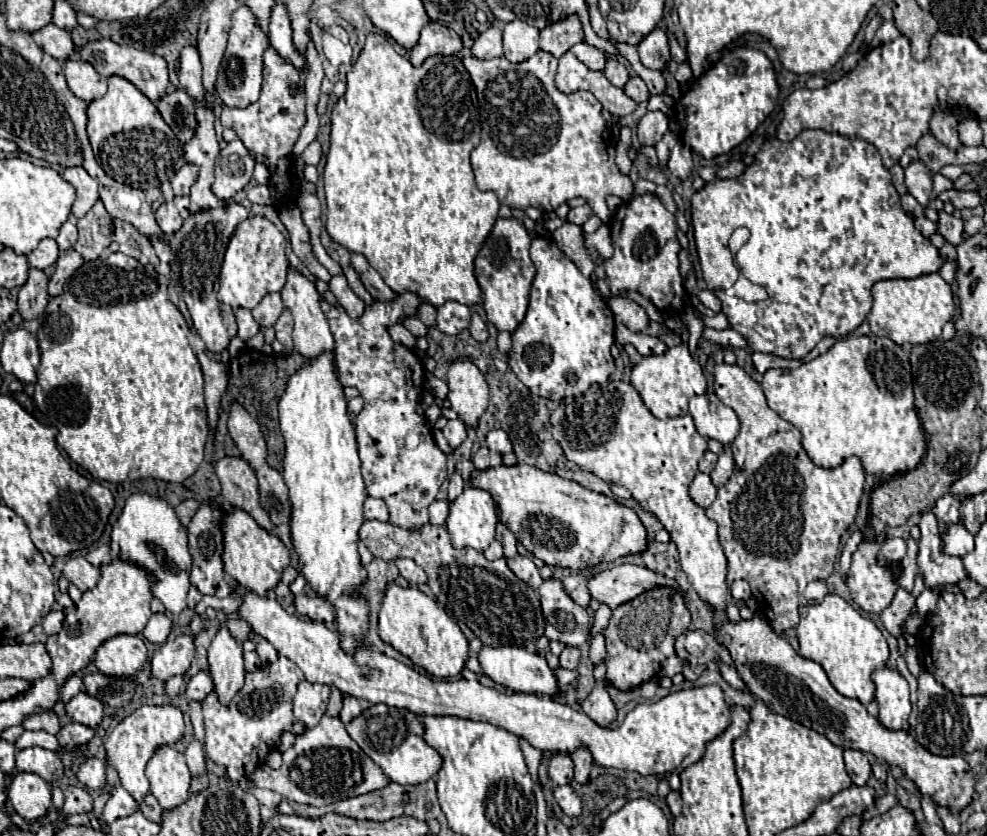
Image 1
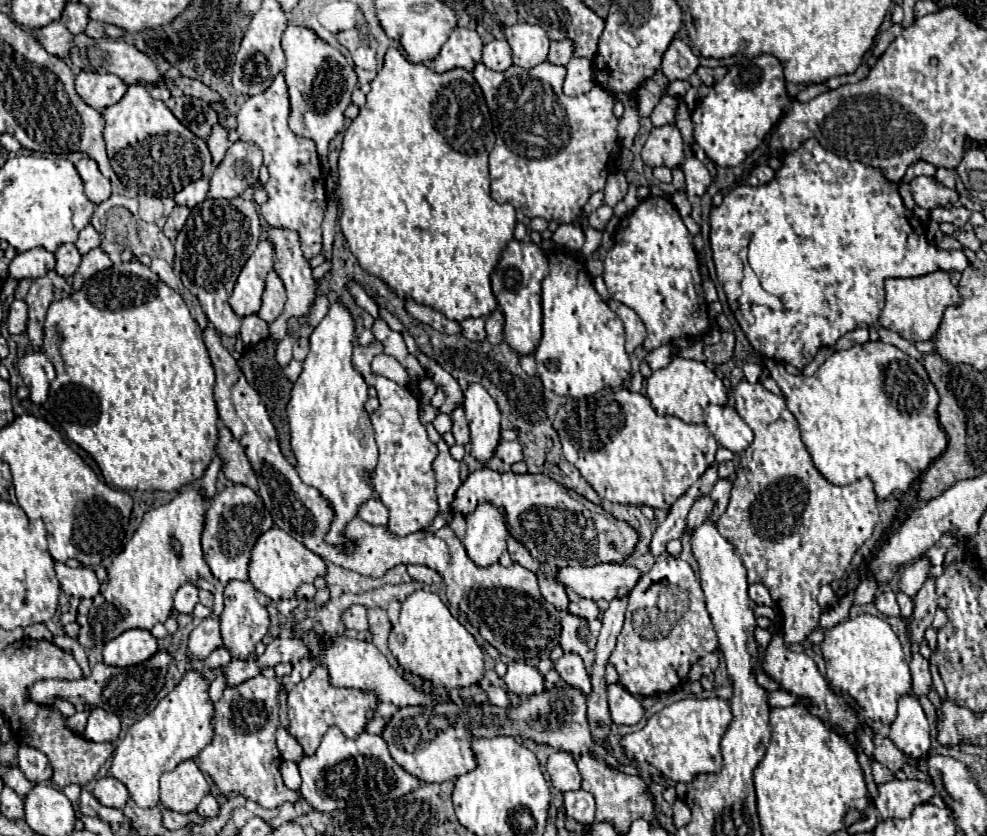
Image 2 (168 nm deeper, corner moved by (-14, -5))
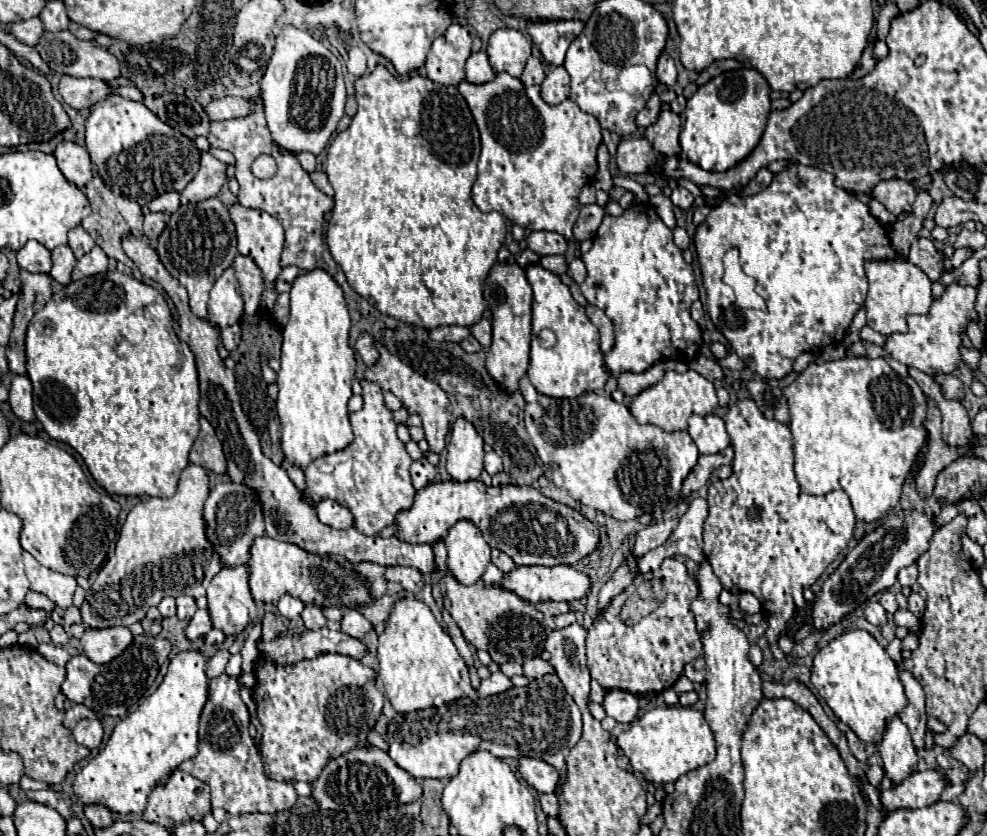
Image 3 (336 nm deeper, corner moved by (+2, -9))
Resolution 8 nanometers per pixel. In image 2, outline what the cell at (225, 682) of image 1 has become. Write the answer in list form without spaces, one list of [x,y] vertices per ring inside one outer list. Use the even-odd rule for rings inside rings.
[[[230,580],[224,588],[224,612],[220,616],[220,624],[222,624],[222,638],[224,638],[224,646],[232,652],[234,658],[242,658],[248,660],[254,652],[254,646],[266,636],[268,626],[270,626],[270,614],[266,610],[266,606],[260,604],[258,600],[258,592],[254,590],[250,580]]]

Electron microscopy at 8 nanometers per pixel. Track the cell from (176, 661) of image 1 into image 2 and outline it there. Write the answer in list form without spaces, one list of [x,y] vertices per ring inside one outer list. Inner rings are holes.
[[[212,616],[204,618],[204,622],[200,622],[188,640],[188,650],[194,658],[208,658],[208,654],[212,650],[216,650],[218,646],[222,646],[222,636],[220,636],[220,622]]]

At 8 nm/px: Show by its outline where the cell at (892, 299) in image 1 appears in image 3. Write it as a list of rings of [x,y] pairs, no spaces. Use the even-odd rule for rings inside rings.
[[[898,258],[898,260],[882,260],[882,262],[868,262],[866,264],[866,276],[870,282],[870,290],[866,296],[866,314],[868,314],[868,326],[880,334],[890,336],[892,332],[906,332],[906,316],[910,314],[924,314],[928,312],[932,304],[932,282],[920,268],[916,268],[912,262]]]

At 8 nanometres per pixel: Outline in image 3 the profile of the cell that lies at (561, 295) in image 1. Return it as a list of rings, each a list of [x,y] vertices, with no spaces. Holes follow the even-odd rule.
[[[540,264],[528,266],[526,278],[534,290],[532,350],[528,366],[528,378],[534,388],[550,398],[578,398],[588,390],[604,388],[610,374],[604,366],[604,354],[600,352],[600,332],[596,332],[596,326],[588,320],[588,316],[584,316],[584,308],[572,298],[568,286]],[[544,328],[556,334],[556,344],[552,348],[540,346],[538,334]]]

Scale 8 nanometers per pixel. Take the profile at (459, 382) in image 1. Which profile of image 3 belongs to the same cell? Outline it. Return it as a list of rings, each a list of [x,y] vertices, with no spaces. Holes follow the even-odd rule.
[[[464,416],[456,418],[452,424],[450,446],[448,446],[448,460],[446,470],[452,480],[466,482],[476,480],[482,472],[484,462],[484,440],[476,432],[476,428],[464,420]]]

